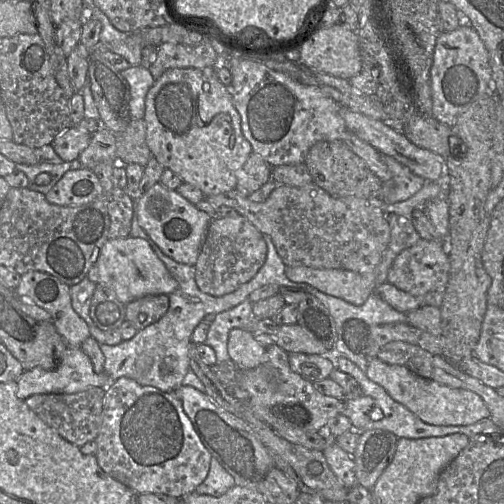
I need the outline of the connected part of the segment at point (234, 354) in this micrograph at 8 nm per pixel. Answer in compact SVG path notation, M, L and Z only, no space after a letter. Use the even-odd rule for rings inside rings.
M231 329L227 349L231 361L240 370L251 369L267 361L266 347L246 329Z

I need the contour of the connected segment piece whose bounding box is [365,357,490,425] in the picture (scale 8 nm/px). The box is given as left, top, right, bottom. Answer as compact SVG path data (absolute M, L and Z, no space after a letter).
M374 357L365 371L367 377L380 385L397 402L403 404L423 422L432 425L470 425L490 418L489 410L476 393L452 388L421 377L404 366L388 364Z

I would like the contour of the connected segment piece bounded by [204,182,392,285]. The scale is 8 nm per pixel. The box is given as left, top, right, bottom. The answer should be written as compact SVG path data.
M314 182L294 187L277 184L263 202L253 202L238 190L204 196L215 208L228 206L245 216L262 234L272 239L286 266L350 270L376 285L386 282L391 267L386 257L390 242L388 203L381 197L338 198Z

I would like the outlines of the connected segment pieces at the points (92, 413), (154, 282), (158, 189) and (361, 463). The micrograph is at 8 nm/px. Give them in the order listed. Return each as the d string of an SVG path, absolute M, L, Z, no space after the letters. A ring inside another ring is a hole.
M91 387L77 393L34 394L24 400L47 425L61 437L79 448L87 442L94 441L102 423L105 389Z
M132 236L109 239L102 246L87 277L94 283L110 287L123 304L147 295L169 295L178 286L175 278L152 250L149 243L145 239Z
M160 182L134 202L134 212L140 227L165 255L179 263L195 265L212 219L209 214Z
M370 429L359 432L359 443L352 456L357 483L372 490L377 480L391 463L398 438L391 432Z

